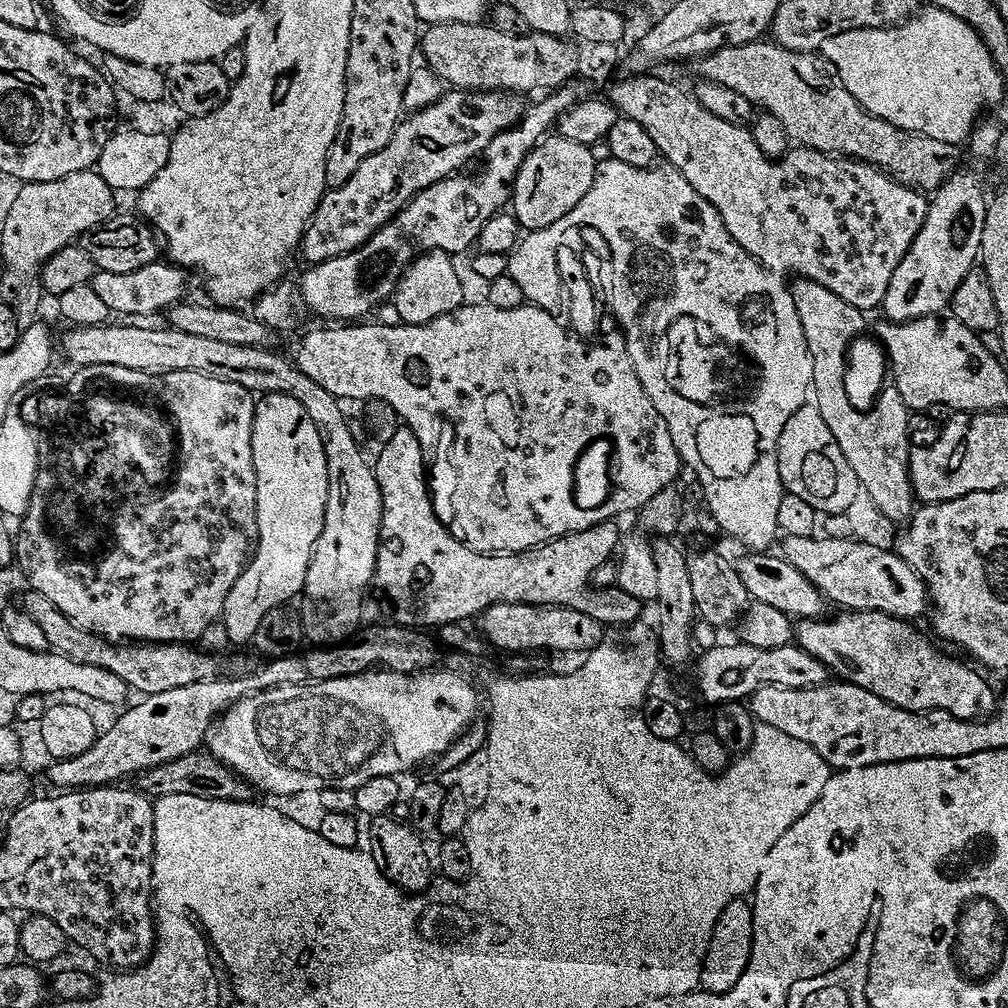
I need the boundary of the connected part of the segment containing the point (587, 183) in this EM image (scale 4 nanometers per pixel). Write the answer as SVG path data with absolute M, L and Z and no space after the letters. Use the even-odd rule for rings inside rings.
M550 134L528 152L512 185L510 210L525 231L549 228L585 196L596 176L597 161L591 147Z

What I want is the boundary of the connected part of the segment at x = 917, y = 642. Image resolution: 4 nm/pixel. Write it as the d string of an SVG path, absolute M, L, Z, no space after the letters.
M848 610L839 614L836 618L799 619L794 626L795 643L823 662L835 677L845 683L862 686L888 704L908 712L929 713L942 710L941 713L958 717L960 720L972 720L983 719L995 711L998 698L989 684L962 661L940 652L909 621L880 611Z

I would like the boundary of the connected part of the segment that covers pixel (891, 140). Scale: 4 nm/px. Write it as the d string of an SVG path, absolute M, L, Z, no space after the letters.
M759 38L748 44L726 46L708 52L705 56L699 57L695 64L701 81L729 87L730 90L748 99L757 109L778 118L778 122L782 124L782 130L786 130L789 141L795 142L799 147L813 148L819 152L825 152L827 156L847 156L850 160L861 160L867 164L873 164L898 183L925 194L935 192L953 172L961 167L961 149L957 145L938 142L938 138L926 138L926 134L890 126L890 122L866 111L835 79L827 80L822 69L812 68L808 60L811 59L807 52L786 50L778 43Z

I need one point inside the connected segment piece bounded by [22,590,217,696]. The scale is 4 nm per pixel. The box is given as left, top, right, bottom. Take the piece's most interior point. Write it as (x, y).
(148, 668)

